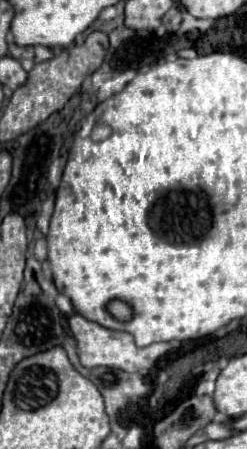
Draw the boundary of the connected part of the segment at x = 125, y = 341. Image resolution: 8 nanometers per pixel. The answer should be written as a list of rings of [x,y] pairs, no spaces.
[[[72,315],[68,323],[70,323],[70,331],[76,337],[78,347],[80,347],[80,363],[84,367],[88,367],[88,369],[92,369],[92,367],[114,367],[114,369],[122,369],[126,373],[152,369],[162,355],[178,349],[183,342],[172,339],[172,341],[156,341],[156,343],[152,343],[148,347],[136,347],[130,333],[106,329],[106,327],[102,327],[98,323],[92,323],[92,321],[84,319],[82,315]]]

